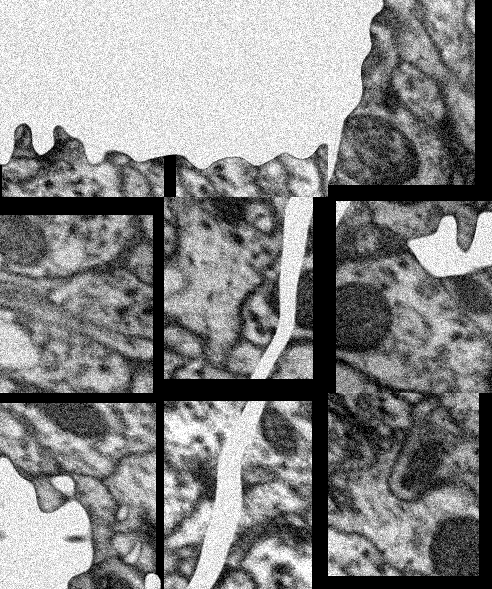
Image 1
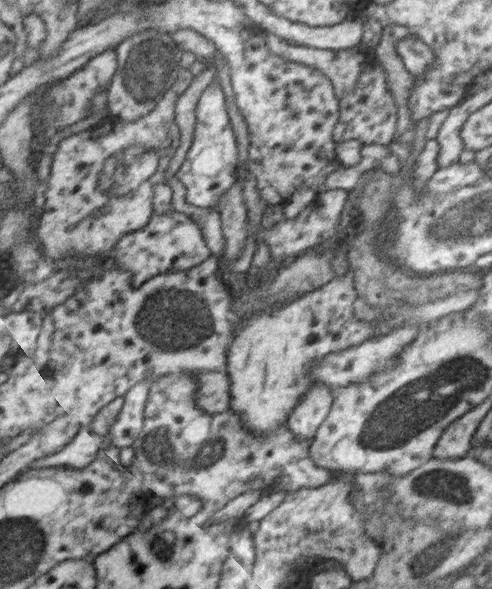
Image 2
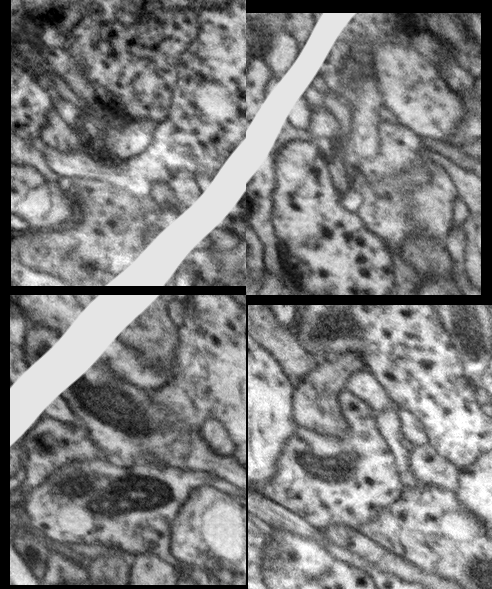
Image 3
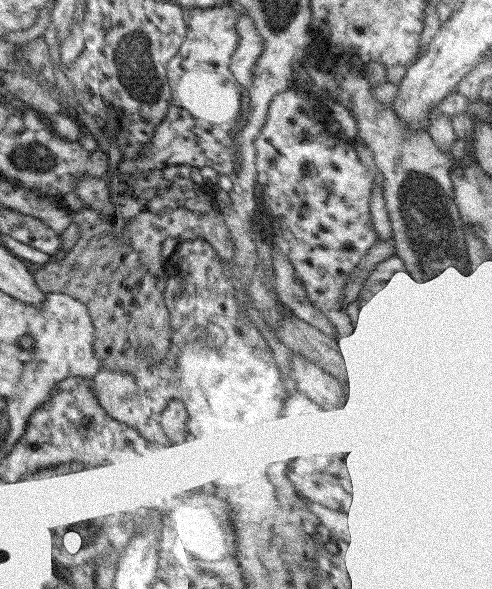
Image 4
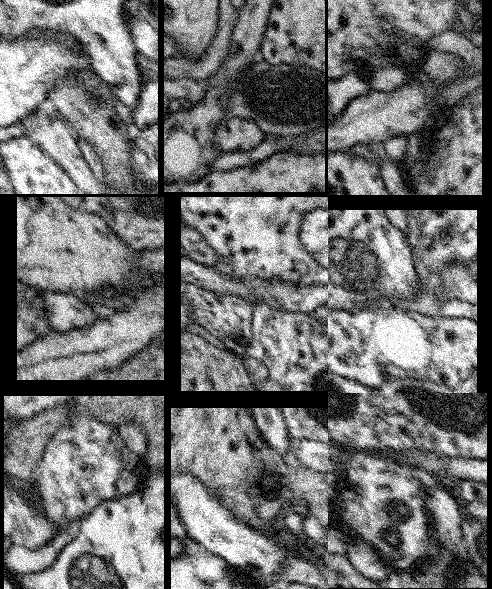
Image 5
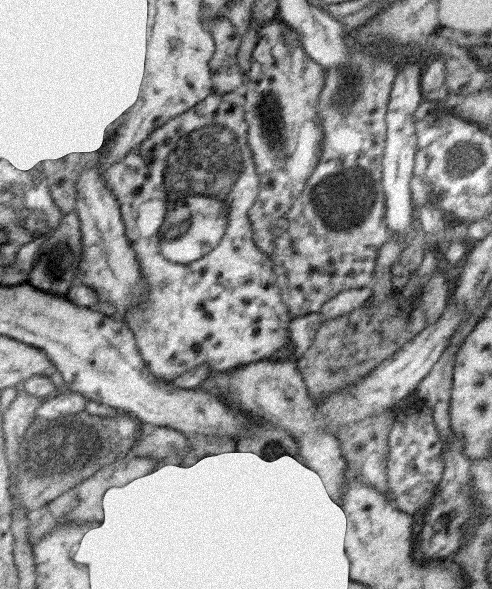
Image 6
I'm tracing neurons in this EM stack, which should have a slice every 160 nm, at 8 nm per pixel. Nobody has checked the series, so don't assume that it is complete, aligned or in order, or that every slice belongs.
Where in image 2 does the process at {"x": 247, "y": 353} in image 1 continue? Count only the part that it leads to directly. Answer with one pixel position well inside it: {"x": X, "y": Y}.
{"x": 212, "y": 390}

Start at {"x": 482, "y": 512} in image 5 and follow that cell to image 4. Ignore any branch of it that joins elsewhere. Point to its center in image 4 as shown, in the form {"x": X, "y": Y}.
{"x": 67, "y": 5}

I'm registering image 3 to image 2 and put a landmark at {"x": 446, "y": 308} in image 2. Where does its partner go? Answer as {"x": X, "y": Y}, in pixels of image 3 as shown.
{"x": 50, "y": 274}

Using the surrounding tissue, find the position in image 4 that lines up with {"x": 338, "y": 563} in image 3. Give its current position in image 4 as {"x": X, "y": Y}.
{"x": 338, "y": 537}

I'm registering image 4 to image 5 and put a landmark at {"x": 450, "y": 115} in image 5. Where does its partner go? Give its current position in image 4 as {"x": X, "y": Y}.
{"x": 407, "y": 53}

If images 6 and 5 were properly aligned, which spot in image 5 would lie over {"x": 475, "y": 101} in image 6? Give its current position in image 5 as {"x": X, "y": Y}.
{"x": 446, "y": 535}

